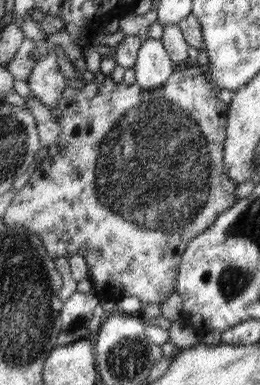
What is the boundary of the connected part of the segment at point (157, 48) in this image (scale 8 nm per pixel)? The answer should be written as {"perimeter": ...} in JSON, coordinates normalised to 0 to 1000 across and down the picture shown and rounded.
{"perimeter":[[[565,99],[550,106],[508,174],[523,195],[519,218],[562,234],[635,218],[677,182],[650,140],[615,101]]]}

